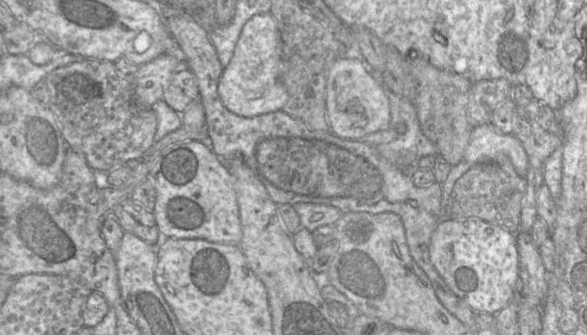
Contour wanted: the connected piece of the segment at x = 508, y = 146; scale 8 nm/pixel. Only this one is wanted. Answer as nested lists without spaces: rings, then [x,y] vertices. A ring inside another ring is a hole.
[[[491,124],[473,128],[464,154],[464,161],[473,165],[508,158],[516,173],[526,178],[529,160],[520,141],[512,134],[503,134]]]

